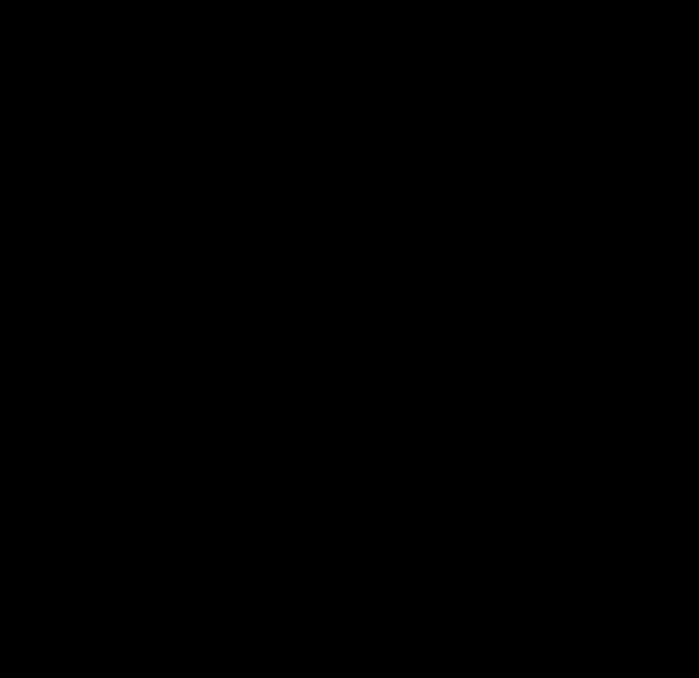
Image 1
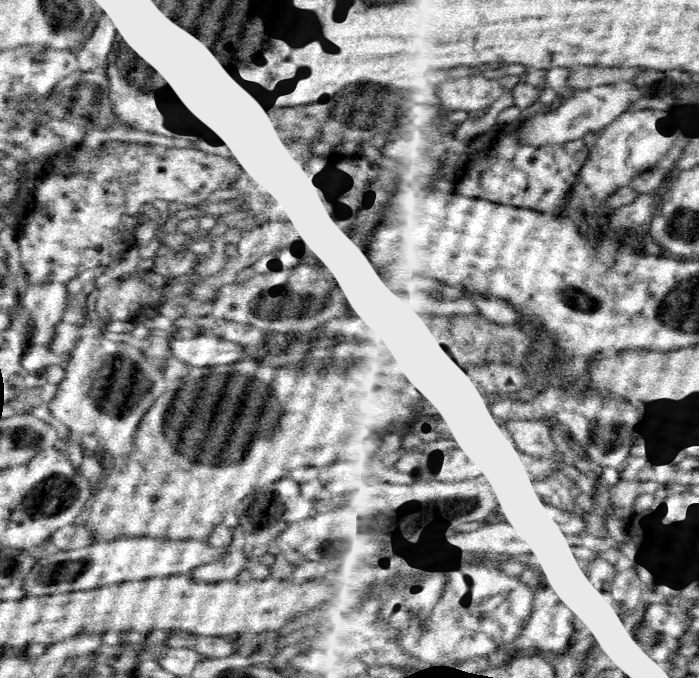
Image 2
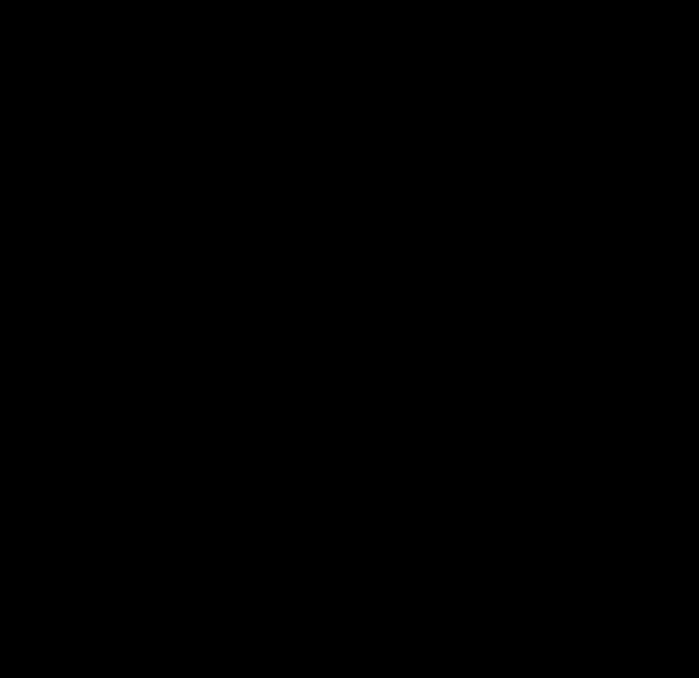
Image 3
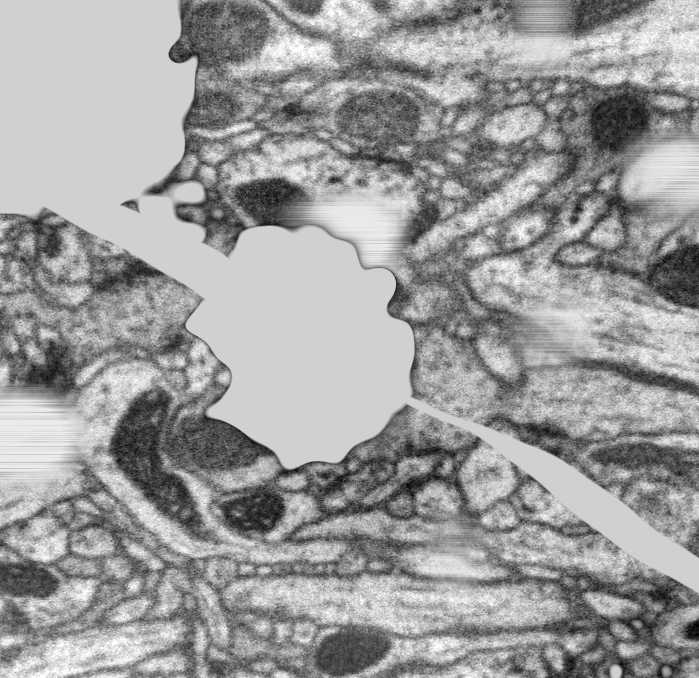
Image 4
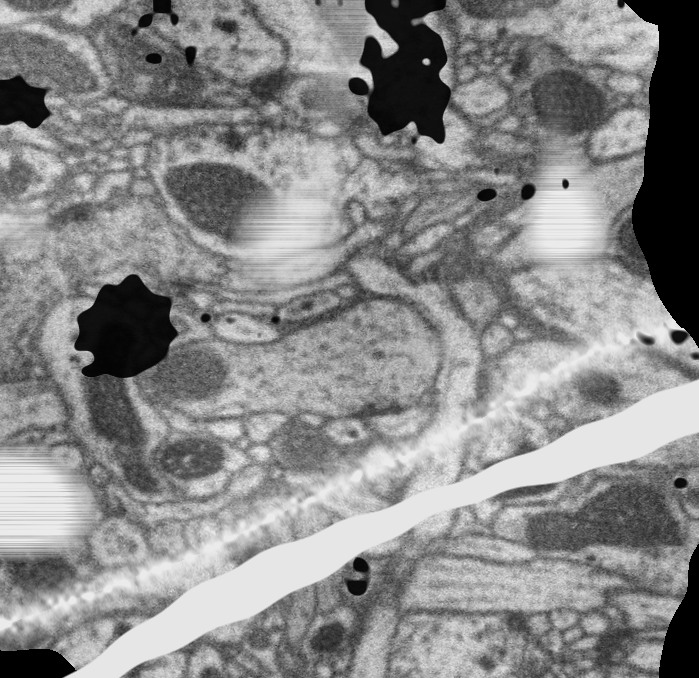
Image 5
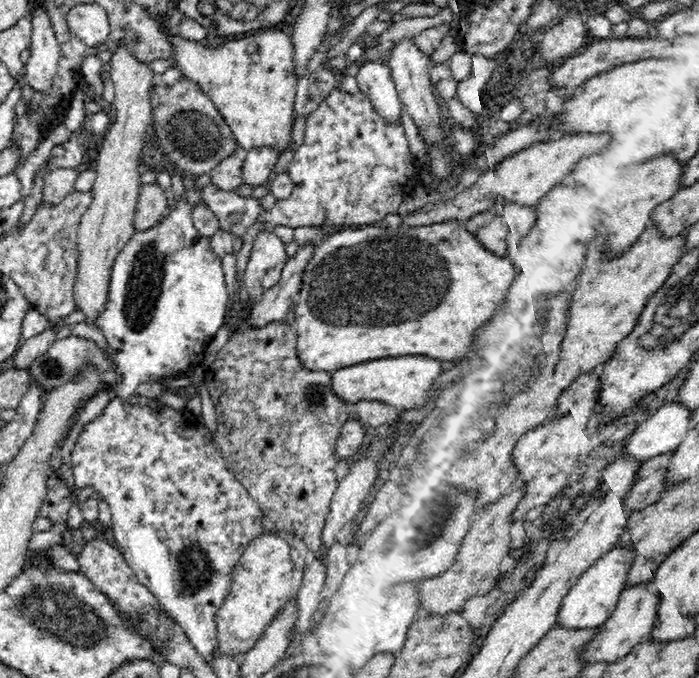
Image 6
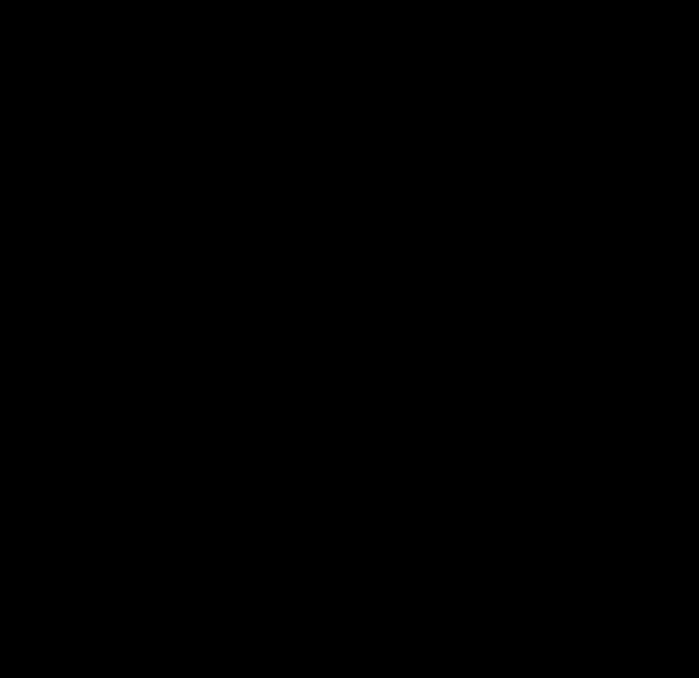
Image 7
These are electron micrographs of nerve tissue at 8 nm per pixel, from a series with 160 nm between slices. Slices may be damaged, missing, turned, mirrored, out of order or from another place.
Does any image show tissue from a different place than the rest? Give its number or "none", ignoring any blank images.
6

